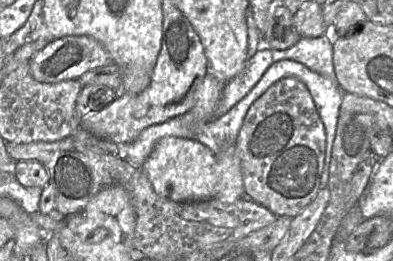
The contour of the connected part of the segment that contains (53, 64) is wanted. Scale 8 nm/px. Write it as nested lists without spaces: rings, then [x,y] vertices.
[[[66,36],[51,41],[30,61],[32,77],[41,83],[58,83],[79,79],[93,69],[114,63],[110,53],[96,39],[90,36]]]

